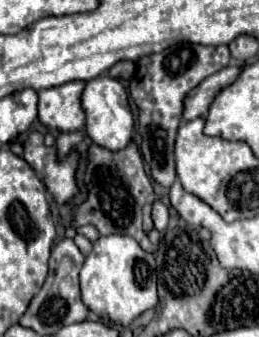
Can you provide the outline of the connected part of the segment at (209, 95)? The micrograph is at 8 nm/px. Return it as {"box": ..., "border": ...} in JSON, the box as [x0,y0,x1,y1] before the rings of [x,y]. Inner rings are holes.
{"box":[183,66,239,122],"border":[[[239,66],[223,68],[221,72],[215,72],[213,76],[205,78],[197,88],[193,88],[183,100],[183,122],[205,116],[205,112],[209,110],[209,104],[213,102],[213,96],[221,88],[225,88],[225,84],[233,82],[233,76],[237,76],[237,68]]]}

